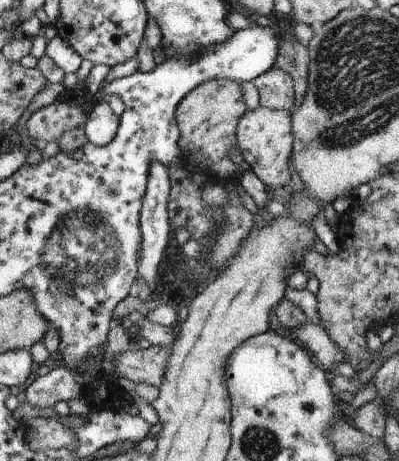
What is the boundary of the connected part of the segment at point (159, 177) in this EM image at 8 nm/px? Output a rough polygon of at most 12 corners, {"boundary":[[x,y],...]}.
{"boundary":[[152,163],[140,212],[140,278],[156,289],[170,239],[168,170]]}

